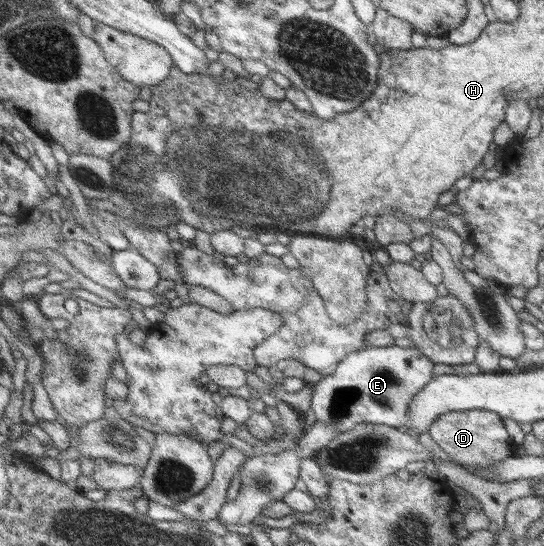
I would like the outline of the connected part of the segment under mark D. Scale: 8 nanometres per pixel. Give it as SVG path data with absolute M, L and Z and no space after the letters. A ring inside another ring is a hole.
M453 411L437 417L431 424L428 434L452 462L471 466L475 470L485 470L493 464L501 464L509 456L514 456L519 447L504 428L504 420L493 411Z

